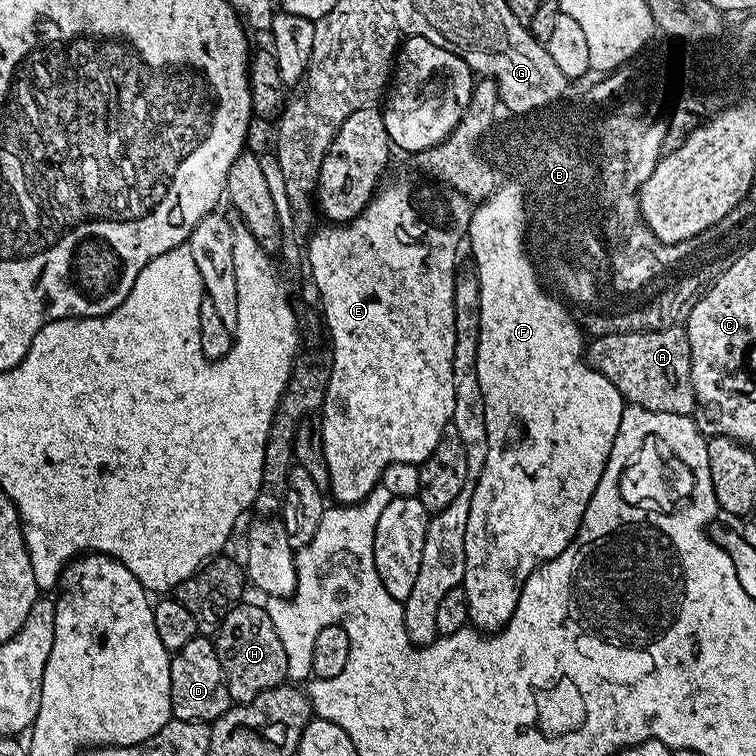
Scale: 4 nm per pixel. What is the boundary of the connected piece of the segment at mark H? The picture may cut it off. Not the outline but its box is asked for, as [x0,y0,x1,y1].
[214,603,288,705]

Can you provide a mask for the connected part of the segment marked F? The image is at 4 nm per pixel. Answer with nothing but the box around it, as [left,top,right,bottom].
[462,183,626,634]

